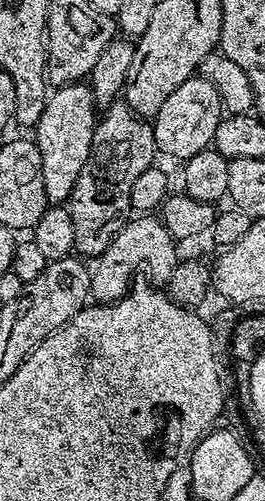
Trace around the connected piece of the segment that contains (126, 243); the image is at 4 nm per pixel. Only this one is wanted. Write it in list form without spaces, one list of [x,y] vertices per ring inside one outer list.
[[[136,217],[125,223],[124,228],[114,237],[110,249],[106,249],[99,256],[100,268],[92,271],[91,298],[97,304],[109,305],[117,303],[127,296],[133,286],[132,274],[148,267],[147,282],[152,285],[167,284],[169,277],[174,273],[178,256],[176,256],[177,240],[164,228],[163,222],[156,217]]]

